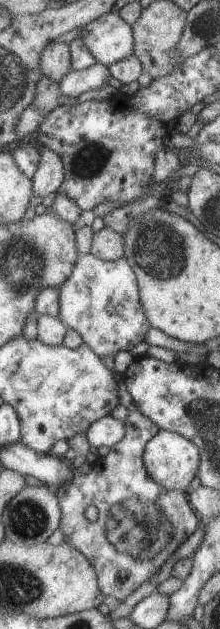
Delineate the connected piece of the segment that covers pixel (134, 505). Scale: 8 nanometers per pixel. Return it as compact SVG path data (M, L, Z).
M117 372L114 374L119 385L119 403L125 405L128 411L127 419L123 421L125 437L113 444L106 456L99 457L93 463L89 475L76 469L73 479L58 488L57 497L61 507L59 529L64 534L64 541L87 557L95 568L99 589L105 597L112 596L121 602L163 567L163 563L175 553L175 549L179 549L179 545L183 545L185 539L201 527L201 519L192 508L186 492L165 489L147 473L143 457L145 446L160 429L135 405L123 375Z

